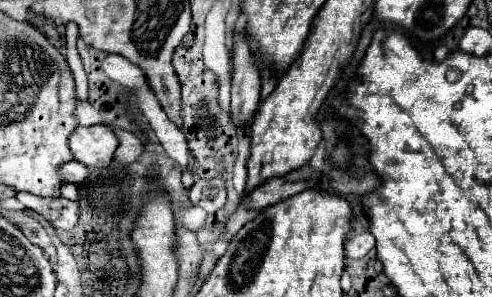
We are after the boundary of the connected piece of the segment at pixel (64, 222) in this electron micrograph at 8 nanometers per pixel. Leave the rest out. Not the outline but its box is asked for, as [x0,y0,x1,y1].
[16,192,80,230]

